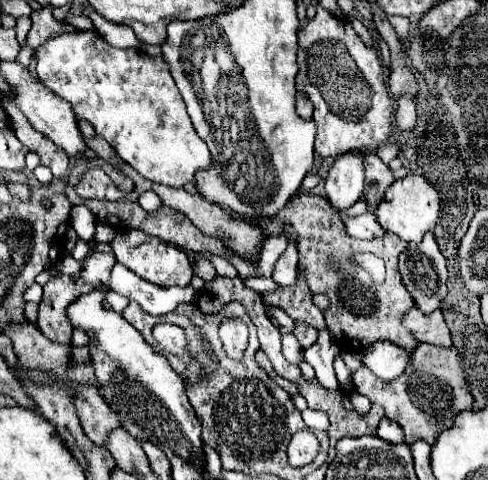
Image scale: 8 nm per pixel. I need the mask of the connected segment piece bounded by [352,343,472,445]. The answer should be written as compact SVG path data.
M422 343L414 349L412 363L398 379L386 383L374 377L374 373L362 365L352 376L352 381L360 395L368 397L370 403L382 405L386 417L402 425L406 445L412 445L416 439L424 439L432 445L436 433L450 427L460 411L472 409L472 395L466 389L466 379L458 361L456 347L436 347Z

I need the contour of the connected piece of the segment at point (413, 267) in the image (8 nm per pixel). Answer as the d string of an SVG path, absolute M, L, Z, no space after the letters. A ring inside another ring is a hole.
M426 233L420 243L408 243L406 251L400 253L400 275L402 275L404 287L410 291L410 295L414 297L416 307L422 313L430 315L432 311L440 309L440 305L446 297L448 271L446 271L446 259L442 257L432 233Z

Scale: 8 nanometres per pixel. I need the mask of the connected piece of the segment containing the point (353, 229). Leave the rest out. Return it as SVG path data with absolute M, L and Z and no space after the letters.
M364 213L364 215L358 215L358 217L350 217L344 221L346 223L346 231L350 237L354 239L374 239L374 237L382 237L384 229L378 225L376 221L376 215L374 213Z

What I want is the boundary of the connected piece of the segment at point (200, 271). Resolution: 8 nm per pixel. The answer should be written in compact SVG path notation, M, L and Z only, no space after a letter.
M198 255L198 257L194 259L192 267L194 267L194 273L196 273L198 277L202 277L204 281L212 281L212 279L216 277L216 269L214 269L212 261L206 259L206 257L202 257L202 255Z

